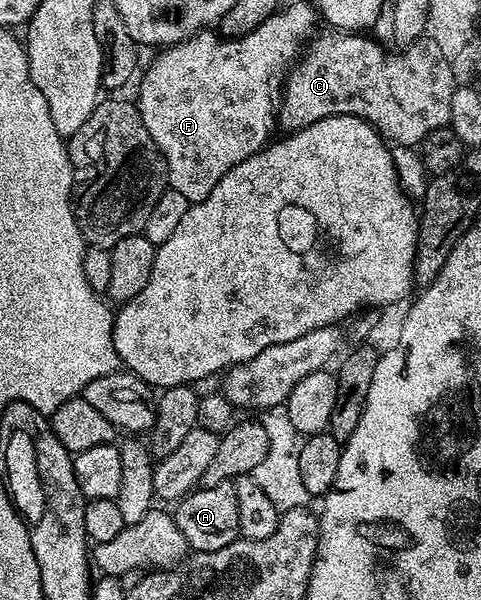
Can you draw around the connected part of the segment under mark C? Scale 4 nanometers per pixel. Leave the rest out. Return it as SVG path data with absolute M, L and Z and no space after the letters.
M326 31L320 32L306 46L305 52L291 66L286 82L281 90L281 100L277 106L277 121L280 126L284 125L284 130L294 131L296 129L304 129L313 123L317 123L321 119L329 119L330 117L360 117L362 121L368 121L374 129L377 130L380 137L384 141L395 147L415 147L423 141L427 133L437 131L438 128L449 126L449 102L453 99L453 91L457 84L455 73L451 70L452 62L447 60L445 55L441 53L441 48L437 47L437 43L430 39L420 39L406 46L399 53L386 53L381 46L375 41L370 41L367 35L359 31Z

